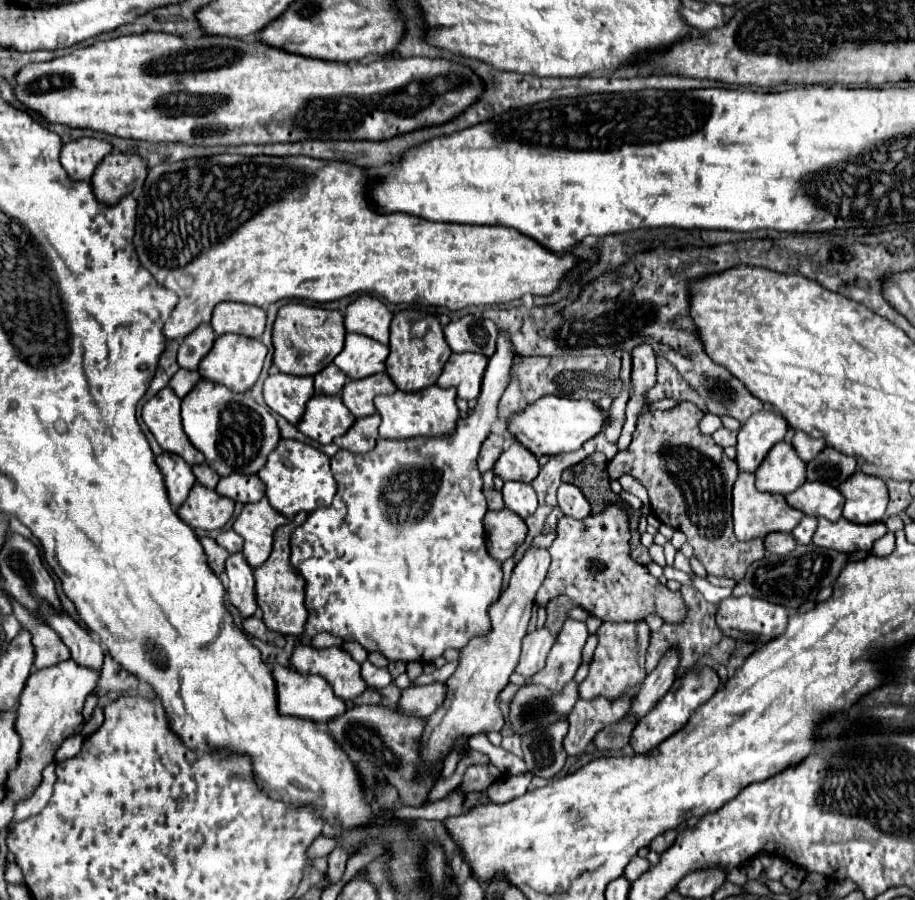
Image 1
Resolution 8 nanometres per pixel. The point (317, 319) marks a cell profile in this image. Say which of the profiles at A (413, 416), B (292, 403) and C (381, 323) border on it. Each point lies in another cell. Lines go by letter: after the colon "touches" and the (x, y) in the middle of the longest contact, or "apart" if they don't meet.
A: apart
B: touches (296, 375)
C: touches (343, 323)

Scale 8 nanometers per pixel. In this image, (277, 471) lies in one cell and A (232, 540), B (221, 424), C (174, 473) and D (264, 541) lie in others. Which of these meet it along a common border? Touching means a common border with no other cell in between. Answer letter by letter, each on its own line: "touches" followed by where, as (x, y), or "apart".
A: apart
B: touches (269, 455)
C: apart
D: touches (276, 509)

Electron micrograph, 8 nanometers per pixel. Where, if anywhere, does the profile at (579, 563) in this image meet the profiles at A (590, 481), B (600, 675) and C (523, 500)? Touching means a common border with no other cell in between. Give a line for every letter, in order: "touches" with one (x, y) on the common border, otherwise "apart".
A: touches (603, 508)
B: touches (622, 621)
C: apart

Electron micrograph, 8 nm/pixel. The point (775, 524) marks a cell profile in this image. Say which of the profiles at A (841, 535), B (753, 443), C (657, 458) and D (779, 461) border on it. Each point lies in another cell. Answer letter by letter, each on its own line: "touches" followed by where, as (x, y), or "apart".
A: apart
B: touches (747, 471)
C: touches (732, 518)
D: touches (765, 491)

